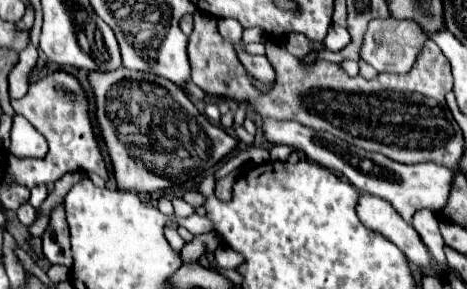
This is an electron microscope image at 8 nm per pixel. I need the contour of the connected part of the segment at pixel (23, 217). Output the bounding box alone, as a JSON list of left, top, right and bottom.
[17,203,37,225]

